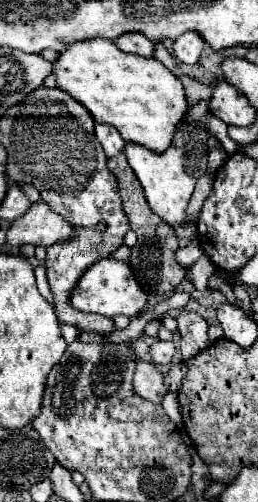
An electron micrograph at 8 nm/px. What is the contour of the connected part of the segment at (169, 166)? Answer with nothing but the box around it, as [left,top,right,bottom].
[124,122,208,226]

